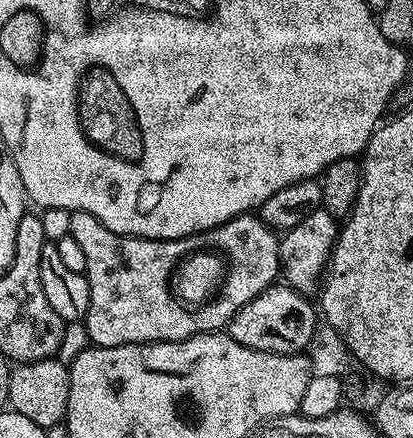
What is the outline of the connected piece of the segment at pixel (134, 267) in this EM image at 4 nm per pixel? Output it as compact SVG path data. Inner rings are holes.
M72 211L68 236L77 244L85 260L83 272L89 280L89 310L83 328L89 332L94 346L106 349L120 345L147 345L154 341L185 341L196 333L215 333L224 330L233 316L251 299L255 299L278 280L281 267L279 237L261 222L260 216L242 215L193 237L181 237L177 241L149 241L146 237L124 237L121 233L103 227L87 211ZM216 251L227 268L215 296L208 303L186 307L175 296L171 278L179 262L190 253Z

